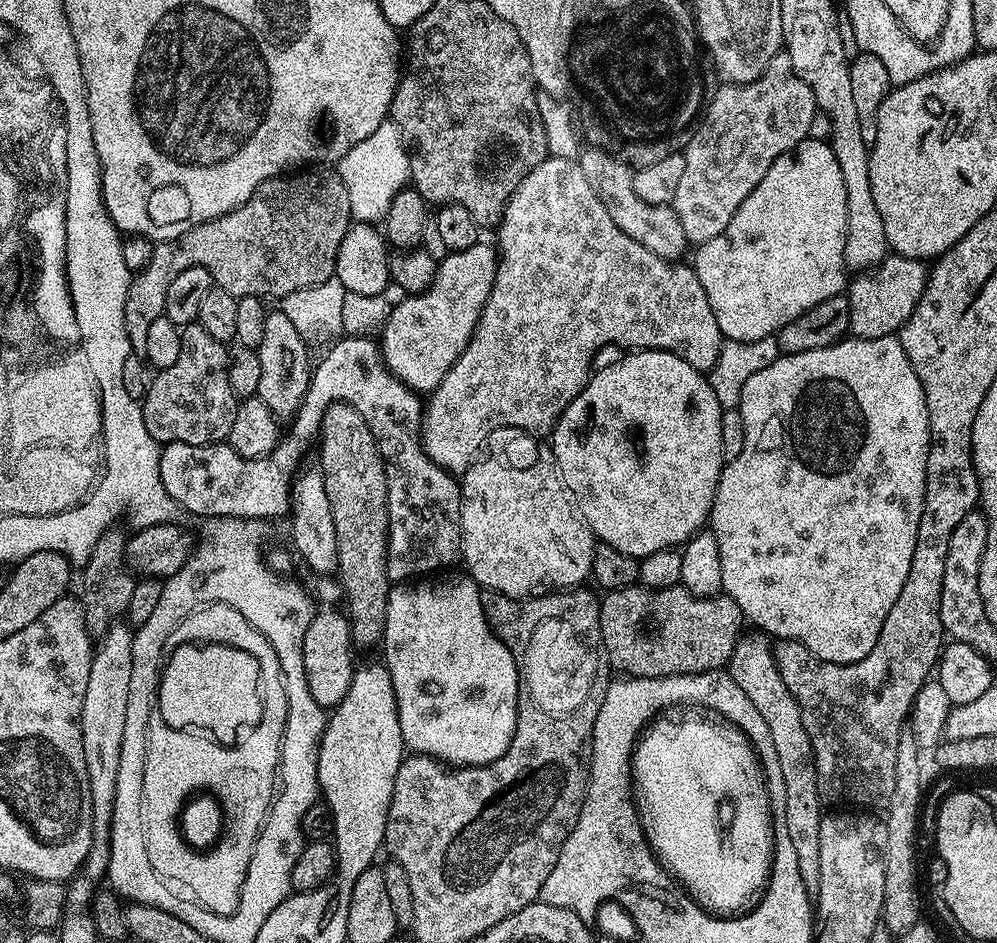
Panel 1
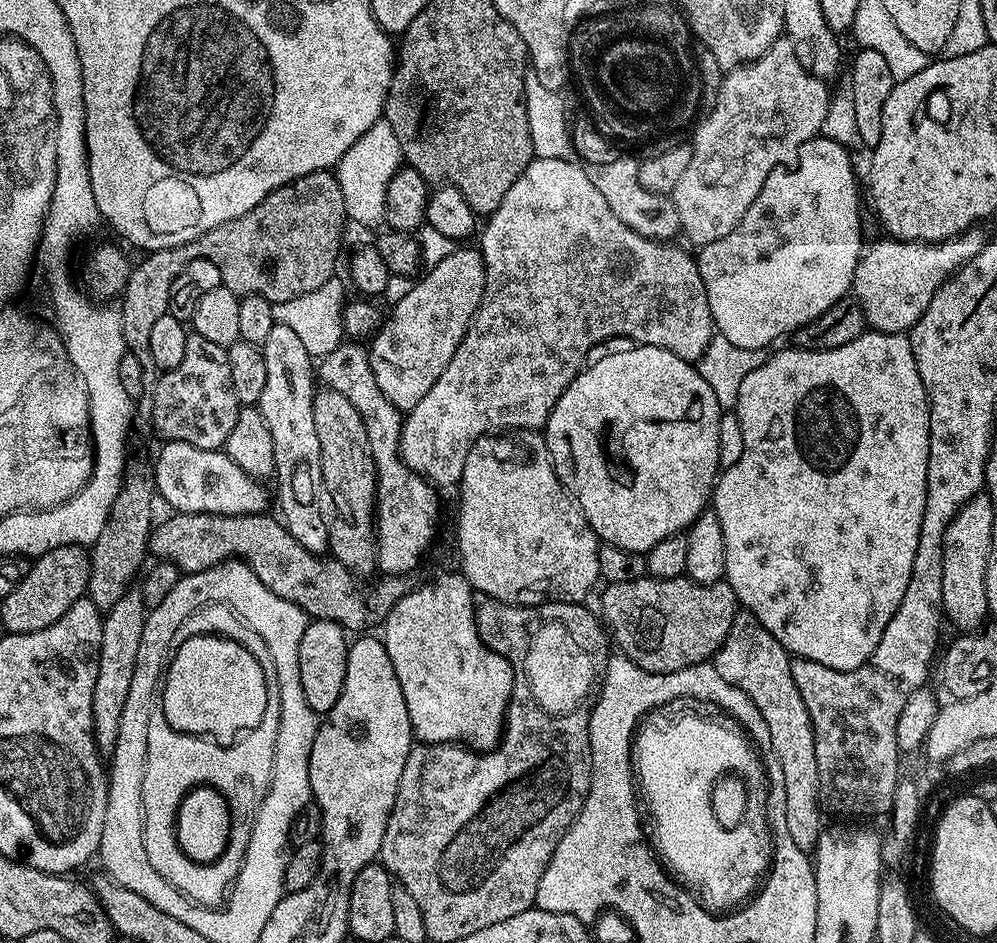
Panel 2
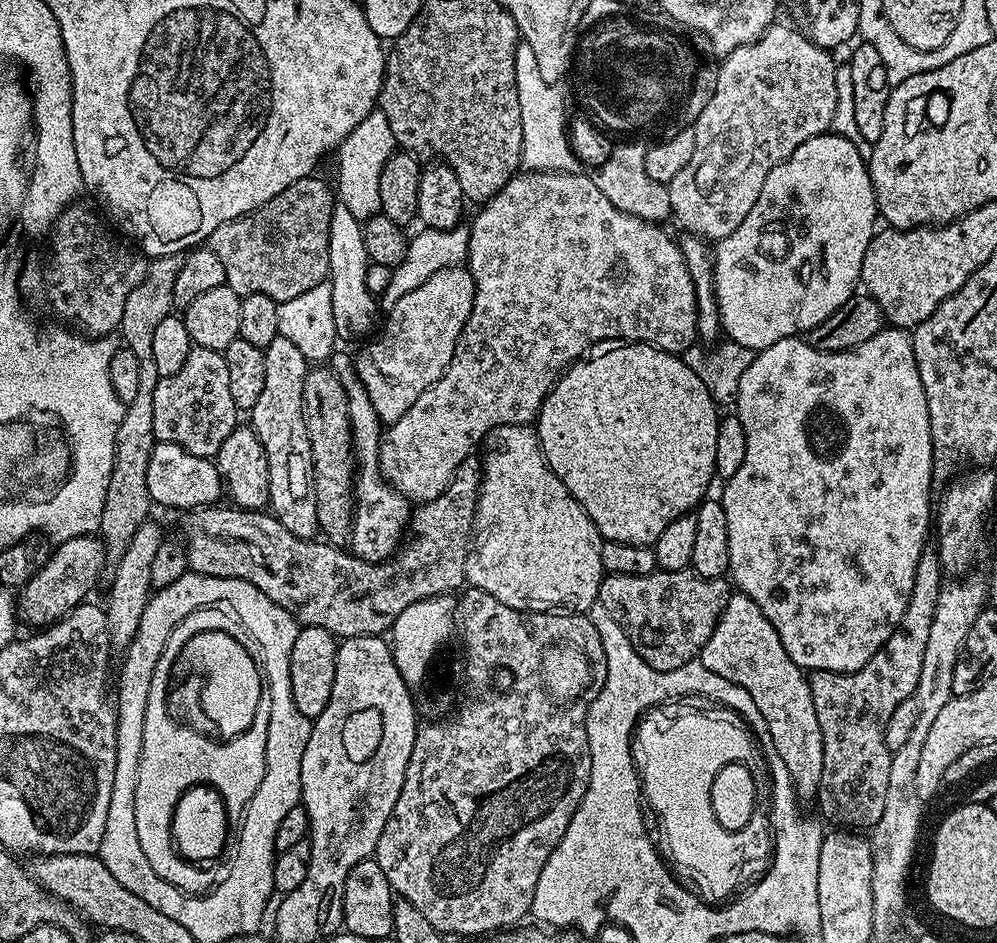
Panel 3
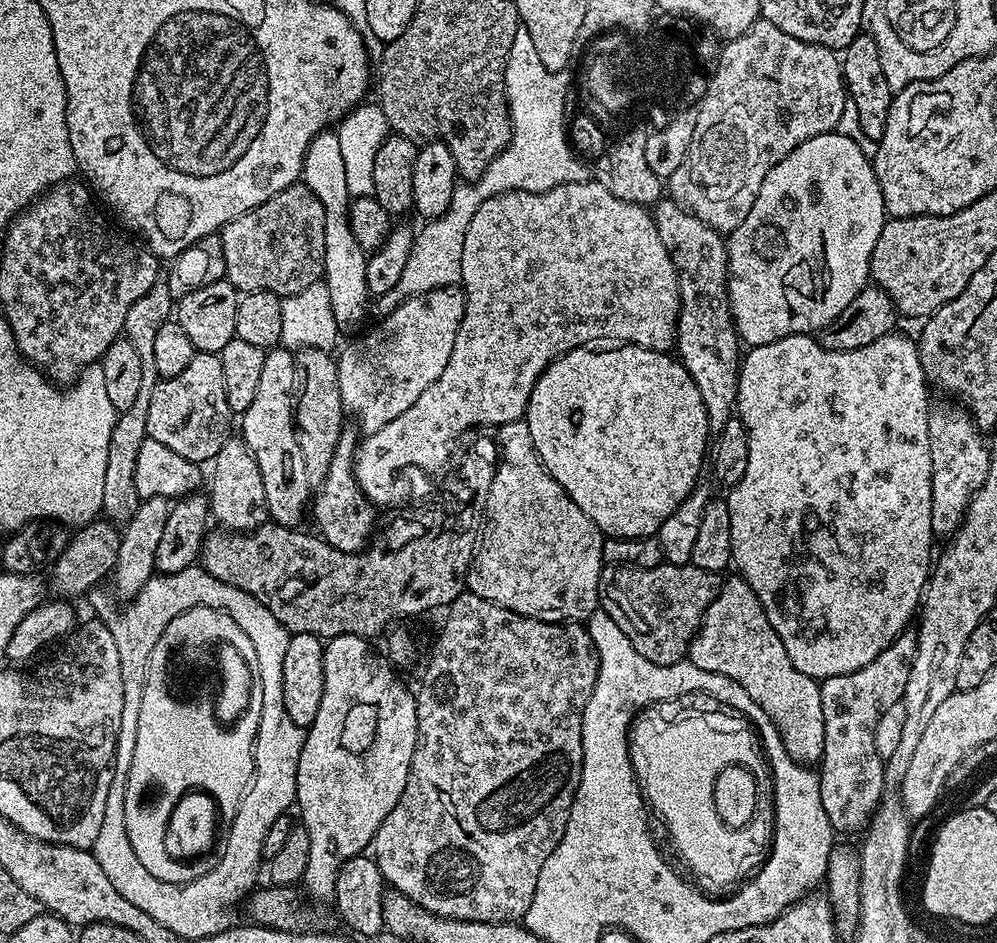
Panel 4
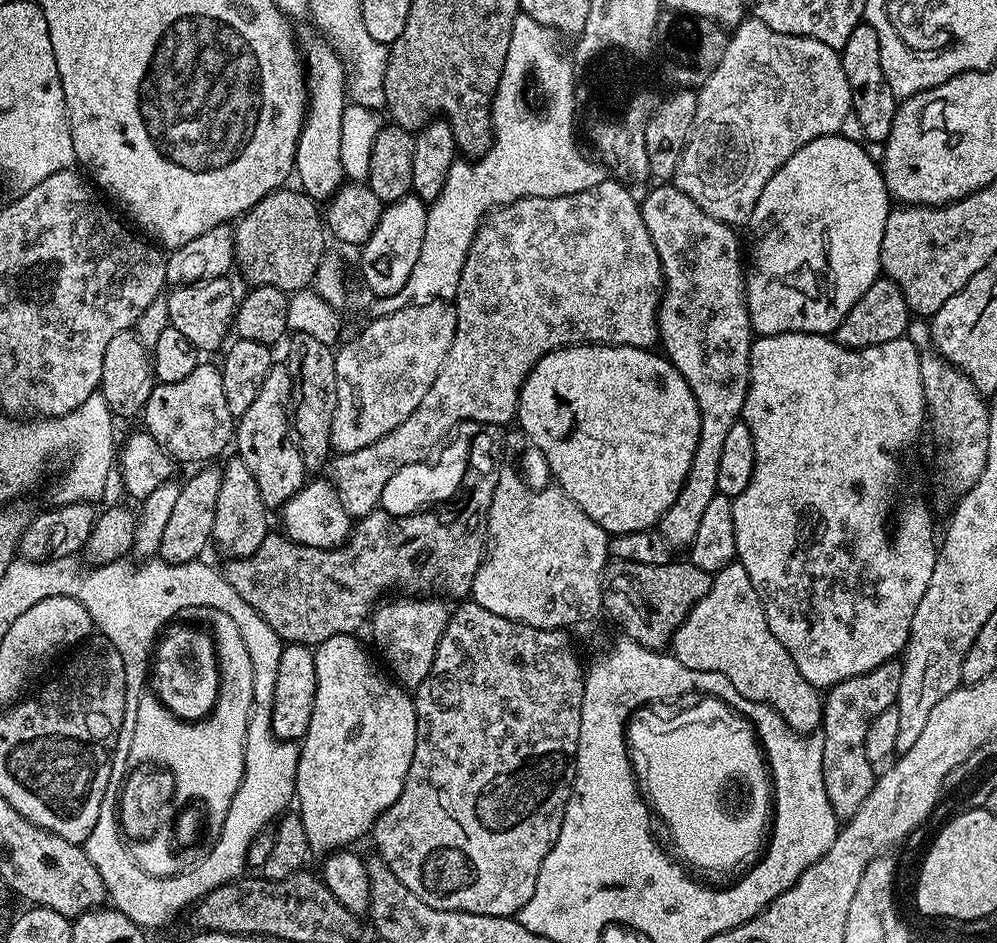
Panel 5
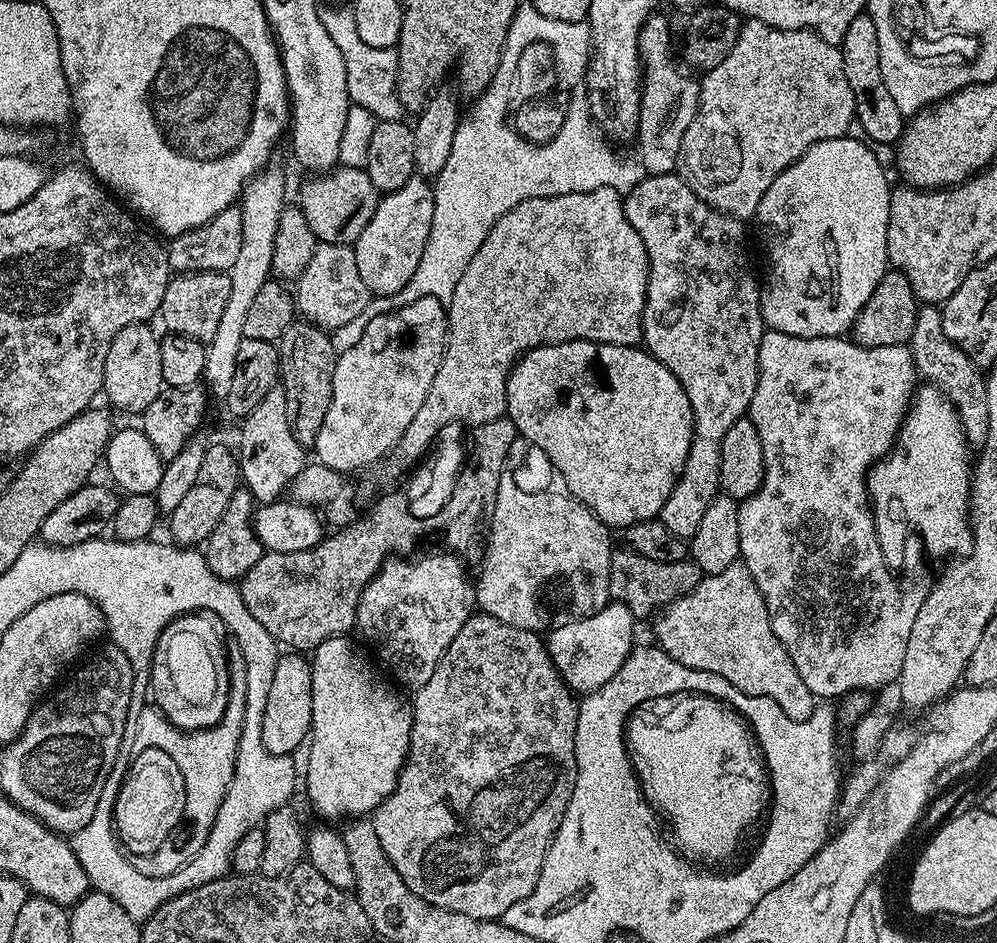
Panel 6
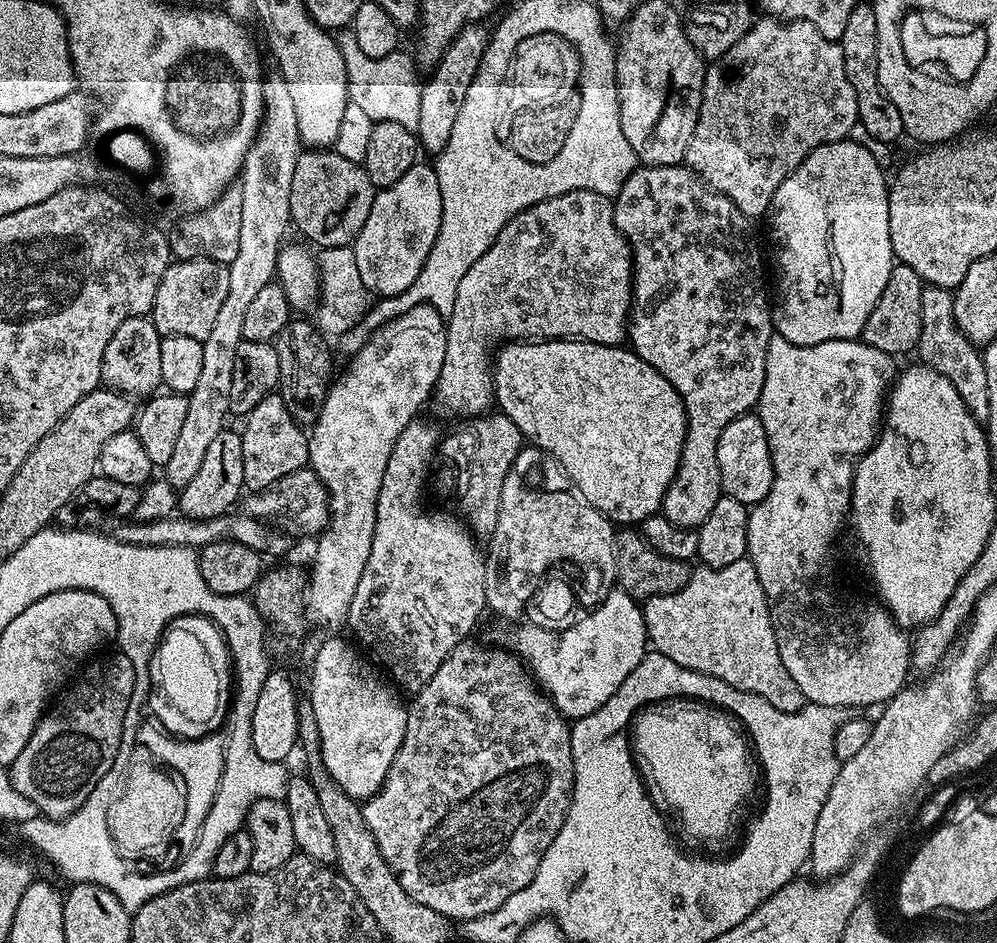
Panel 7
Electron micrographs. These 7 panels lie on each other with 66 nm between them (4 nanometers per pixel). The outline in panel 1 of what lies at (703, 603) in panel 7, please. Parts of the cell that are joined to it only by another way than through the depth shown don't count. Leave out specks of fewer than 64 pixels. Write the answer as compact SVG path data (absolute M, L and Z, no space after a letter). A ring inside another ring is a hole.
M759 630L749 633L749 636L748 633L741 635L736 641L734 654L728 660L726 671L746 693L746 698L754 702L758 714L762 714L766 727L770 729L774 754L778 754L778 766L782 770L782 782L786 782L786 834L790 834L802 882L809 893L814 894L820 889L822 870L822 838L818 838L822 801L818 790L814 750L810 746L810 734L806 734L806 726L802 726L802 710L798 710L794 694L790 694L786 682L782 682L782 674L778 674L773 641Z

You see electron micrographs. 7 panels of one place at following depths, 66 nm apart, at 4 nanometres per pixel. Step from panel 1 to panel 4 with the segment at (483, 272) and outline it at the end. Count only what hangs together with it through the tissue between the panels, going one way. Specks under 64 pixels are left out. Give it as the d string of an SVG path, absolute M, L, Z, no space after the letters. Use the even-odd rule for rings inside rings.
M451 286L446 288L438 288L438 289L432 289L429 292L426 293L418 293L416 295L412 295L409 297L408 300L404 300L398 307L393 310L392 313L385 315L383 319L380 321L381 324L377 326L377 328L372 328L369 330L368 333L365 334L365 336L357 335L355 338L357 340L352 340L349 342L348 345L345 346L344 349L341 350L341 352L338 352L338 359L336 362L336 365L338 366L338 386L342 390L342 402L344 403L344 411L345 413L350 414L351 419L352 416L354 419L357 420L358 423L360 423L361 433L367 434L370 432L377 432L378 430L382 430L382 426L386 426L386 422L394 422L394 418L398 418L398 414L403 414L405 410L410 410L410 406L414 406L414 402L418 402L418 398L420 395L422 395L422 390L426 390L426 386L430 386L434 381L438 378L438 374L442 374L442 370L446 370L446 362L450 362L450 350L454 350L454 338L458 338L458 326L462 322L462 314L464 313L464 294L463 291L459 287Z

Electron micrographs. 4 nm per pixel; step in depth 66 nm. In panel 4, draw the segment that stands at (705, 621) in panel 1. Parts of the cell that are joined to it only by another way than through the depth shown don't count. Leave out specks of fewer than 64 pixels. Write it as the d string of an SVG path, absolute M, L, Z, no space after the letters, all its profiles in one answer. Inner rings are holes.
M605 564L600 572L600 608L618 622L618 630L630 638L634 650L655 664L676 664L688 655L688 648L702 618L720 593L721 573L690 564L669 564L635 568Z

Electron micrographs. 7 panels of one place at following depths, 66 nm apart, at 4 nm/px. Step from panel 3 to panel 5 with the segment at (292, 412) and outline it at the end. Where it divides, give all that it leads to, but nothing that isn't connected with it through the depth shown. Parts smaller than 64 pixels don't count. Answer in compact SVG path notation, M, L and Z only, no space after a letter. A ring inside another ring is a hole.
M273 363L270 374L266 374L262 382L262 390L258 390L258 398L254 398L254 406L238 418L234 428L234 448L240 451L237 452L238 458L250 466L250 474L254 474L254 482L258 482L258 491L262 494L262 502L269 510L283 509L284 504L305 487L306 469L290 431L291 403L292 375L287 363Z

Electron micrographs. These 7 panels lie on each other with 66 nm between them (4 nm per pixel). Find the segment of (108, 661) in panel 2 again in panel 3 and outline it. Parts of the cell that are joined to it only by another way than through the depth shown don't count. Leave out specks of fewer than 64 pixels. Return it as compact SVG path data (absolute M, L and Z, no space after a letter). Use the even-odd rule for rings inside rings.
M149 518L142 526L138 526L134 538L130 538L126 554L114 566L116 577L113 578L112 589L108 592L106 611L112 647L116 650L127 648L129 642L134 638L134 634L138 632L138 622L142 622L142 610L146 610L148 597L154 591L150 582L150 565L154 562L154 554L158 554L158 546L162 546L162 542L166 538L166 532L163 532L154 520Z

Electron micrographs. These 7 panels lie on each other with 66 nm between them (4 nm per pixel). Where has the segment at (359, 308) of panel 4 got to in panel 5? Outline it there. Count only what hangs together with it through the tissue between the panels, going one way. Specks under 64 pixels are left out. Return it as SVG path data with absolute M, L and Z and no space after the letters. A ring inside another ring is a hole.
M327 39L303 41L302 63L306 69L306 83L308 85L308 111L304 117L304 129L300 131L298 146L296 147L295 179L300 179L299 187L307 196L317 202L327 202L333 194L345 183L346 177L342 170L342 110L346 106L346 64L339 52Z

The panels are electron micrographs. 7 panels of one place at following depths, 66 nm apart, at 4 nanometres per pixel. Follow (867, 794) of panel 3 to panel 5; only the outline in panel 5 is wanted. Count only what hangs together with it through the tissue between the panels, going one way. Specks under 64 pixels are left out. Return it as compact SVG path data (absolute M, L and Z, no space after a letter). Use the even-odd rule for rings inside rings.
M899 659L888 660L882 666L870 670L866 674L858 674L846 682L838 682L834 687L827 689L826 695L823 697L822 774L826 782L826 796L830 798L830 806L834 810L837 821L843 822L854 818L854 814L858 814L858 806L862 806L862 802L866 802L866 794L870 794L870 790L876 784L878 772L877 769L872 769L875 768L874 762L866 754L866 734L870 730L874 718L878 718L878 714L882 714L882 710L895 705L898 698L898 686L901 682L901 661Z

